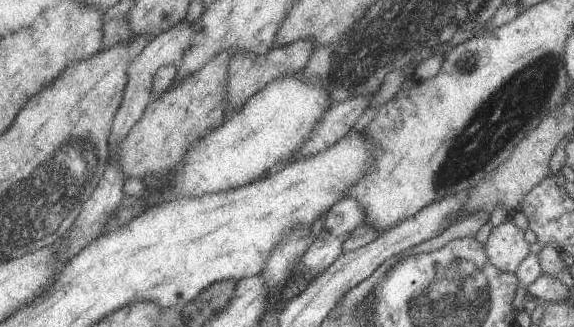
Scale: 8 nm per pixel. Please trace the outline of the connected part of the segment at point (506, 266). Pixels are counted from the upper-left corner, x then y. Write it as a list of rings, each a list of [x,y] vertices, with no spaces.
[[[510,218],[491,229],[483,247],[489,263],[505,273],[514,274],[518,265],[530,254],[523,231]]]

